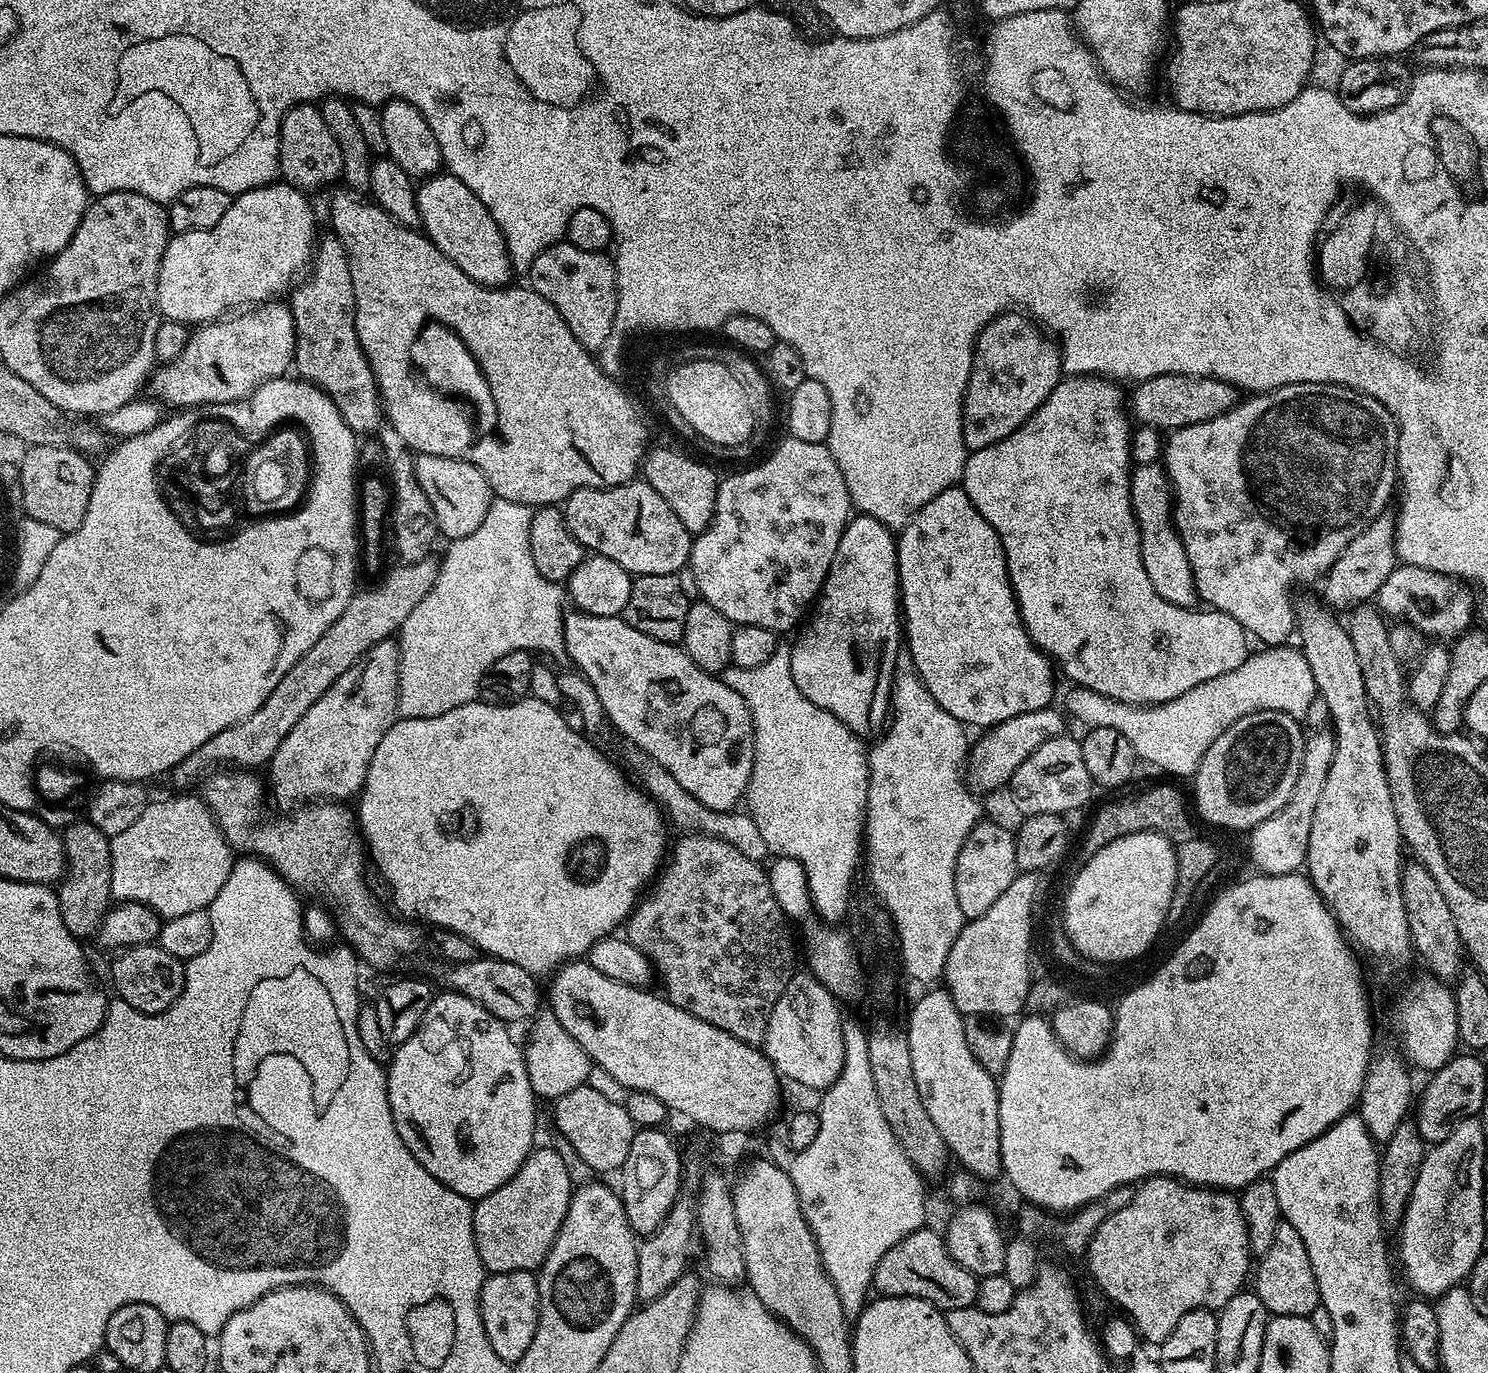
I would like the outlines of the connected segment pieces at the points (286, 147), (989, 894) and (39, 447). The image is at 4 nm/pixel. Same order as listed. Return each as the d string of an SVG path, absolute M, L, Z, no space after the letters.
M315 103L295 104L280 123L278 172L284 175L281 176L283 183L301 190L324 188L327 184L335 185L343 170L342 150L338 150L338 142L334 142L334 134L330 126L326 126L326 118L322 118L319 107Z
M982 820L976 824L959 851L955 863L954 888L958 906L966 920L981 917L1006 892L1019 873L1015 835L1009 828Z
M34 444L25 450L19 464L23 511L38 522L54 526L61 534L78 530L82 518L86 518L86 506L90 502L90 490L94 475L94 464L73 448L62 444Z

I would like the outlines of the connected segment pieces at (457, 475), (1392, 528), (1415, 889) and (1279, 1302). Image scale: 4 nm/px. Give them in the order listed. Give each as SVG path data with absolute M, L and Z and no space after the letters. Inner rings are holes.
M417 455L416 473L418 486L422 486L426 498L430 498L430 506L434 506L436 527L441 537L448 536L449 541L466 538L466 534L474 534L474 530L482 526L482 518L486 518L486 510L490 510L493 495L478 466L470 466L470 462L462 462L458 458Z
M1388 512L1380 513L1342 550L1339 558L1327 569L1322 600L1329 609L1348 610L1357 604L1371 601L1379 592L1382 583L1397 567L1396 537L1398 529ZM1328 580L1328 581L1327 581Z
M1419 862L1405 863L1400 873L1402 882L1402 898L1408 913L1406 922L1410 926L1412 935L1412 947L1415 955L1420 955L1420 960L1425 964L1427 971L1437 980L1452 982L1459 977L1462 971L1460 956L1465 953L1464 946L1460 942L1458 926L1454 922L1454 914L1450 914L1450 905L1446 903L1442 889L1438 882Z
M1281 1222L1278 1230L1274 1230L1274 1246L1270 1246L1270 1250L1259 1257L1257 1264L1260 1265L1254 1268L1254 1291L1269 1314L1311 1317L1313 1310L1321 1307L1314 1266L1310 1266L1310 1254L1306 1254L1306 1245L1294 1226Z

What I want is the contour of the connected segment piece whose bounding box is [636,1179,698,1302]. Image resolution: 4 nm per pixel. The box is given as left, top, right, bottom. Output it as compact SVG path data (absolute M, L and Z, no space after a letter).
M685 1179L682 1188L685 1193L689 1192L689 1196L681 1194L655 1234L643 1237L639 1241L636 1250L638 1254L636 1294L641 1301L647 1302L666 1294L666 1290L670 1290L670 1286L674 1286L674 1282L678 1282L678 1278L682 1278L684 1273L689 1271L688 1255L692 1252L692 1236L694 1240L694 1233L697 1231L696 1198L692 1195L697 1191L697 1181Z

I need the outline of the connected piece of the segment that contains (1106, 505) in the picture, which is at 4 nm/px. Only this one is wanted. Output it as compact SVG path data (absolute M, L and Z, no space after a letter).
M1068 376L1061 379L1054 386L1050 398L1034 410L1034 414L1021 428L1014 430L1002 442L994 442L985 448L969 451L968 460L964 463L964 479L962 487L970 502L994 526L998 538L1006 554L1008 577L1016 595L1016 605L1020 611L1020 621L1032 639L1042 651L1047 654L1066 675L1072 679L1073 685L1089 688L1098 694L1106 694L1106 698L1114 698L1118 702L1127 704L1161 704L1170 698L1178 698L1178 694L1186 694L1186 690L1194 690L1202 682L1210 682L1210 678L1218 678L1218 674L1226 674L1250 655L1250 637L1244 628L1230 614L1215 610L1196 612L1195 607L1183 608L1174 606L1154 590L1154 582L1146 574L1146 566L1142 562L1140 553L1140 527L1136 515L1132 512L1132 495L1130 482L1134 463L1131 458L1131 440L1133 429L1130 425L1130 416L1126 411L1126 396L1120 393L1119 383L1103 378L1089 378L1086 376Z

